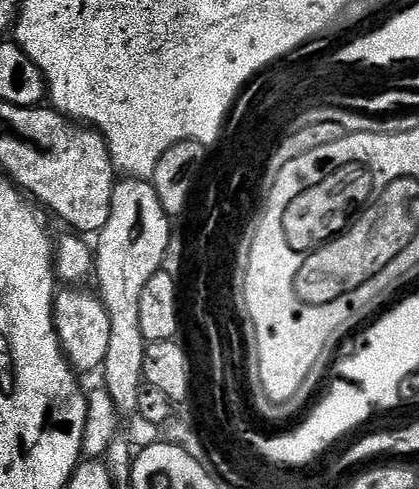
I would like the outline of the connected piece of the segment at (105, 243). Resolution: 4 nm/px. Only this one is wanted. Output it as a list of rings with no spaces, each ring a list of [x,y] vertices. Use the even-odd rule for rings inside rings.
[[[121,179],[113,187],[107,223],[95,237],[96,288],[111,319],[111,347],[107,347],[103,366],[103,388],[110,393],[121,415],[136,414],[139,403],[147,344],[139,327],[139,295],[143,287],[147,287],[147,279],[162,272],[161,264],[171,236],[169,221],[170,214],[165,212],[163,203],[159,203],[159,195],[148,180]]]

